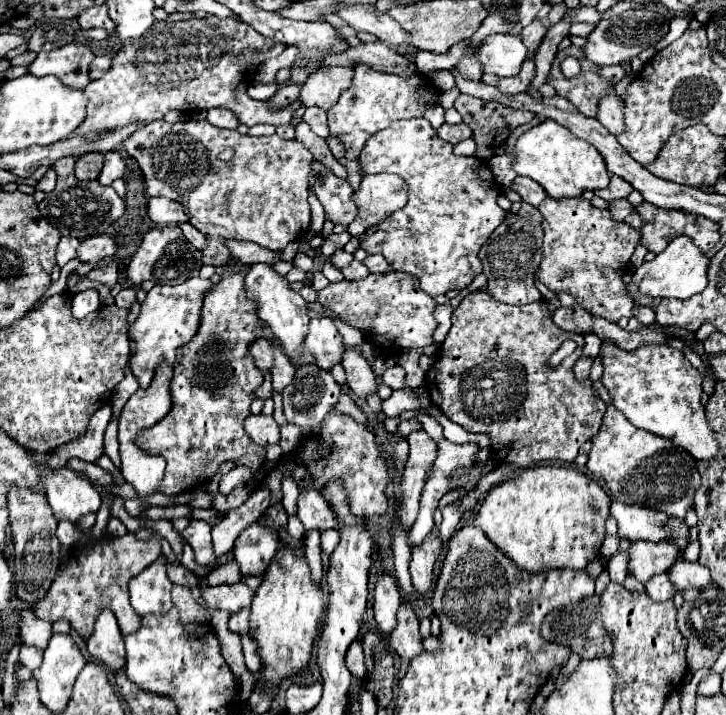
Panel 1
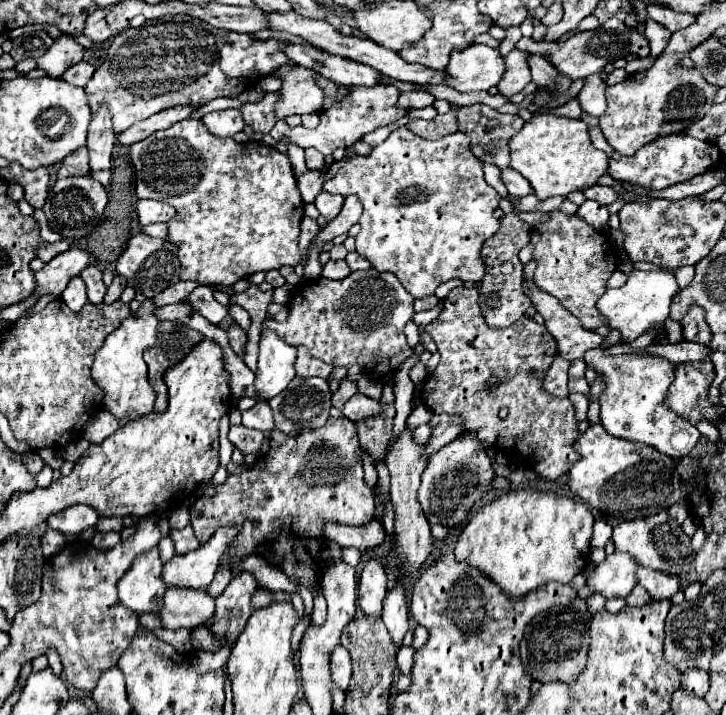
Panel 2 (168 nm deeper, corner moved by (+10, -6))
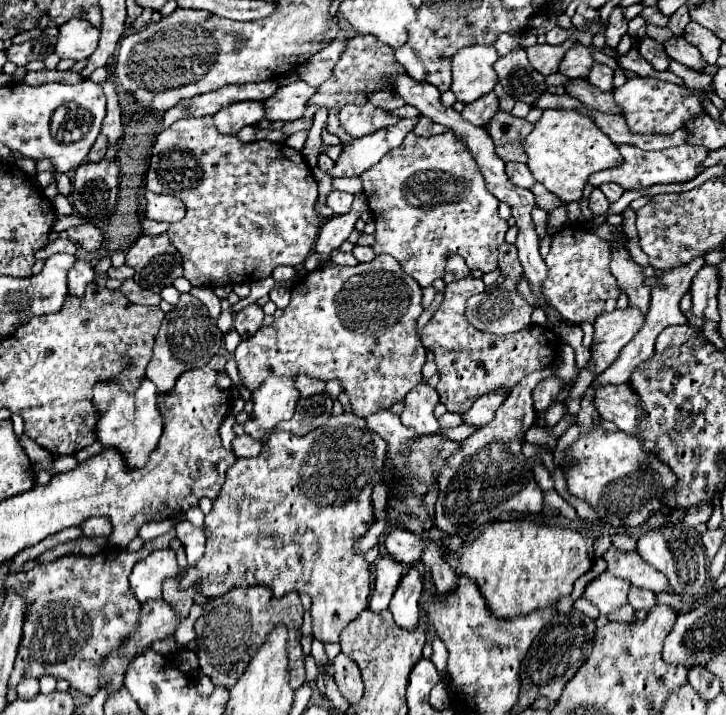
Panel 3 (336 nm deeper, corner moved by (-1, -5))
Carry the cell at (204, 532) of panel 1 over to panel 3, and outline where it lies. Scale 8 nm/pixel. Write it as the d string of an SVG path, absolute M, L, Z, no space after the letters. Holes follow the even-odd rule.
M188 520L176 524L176 536L184 544L186 556L188 556L188 566L194 566L202 556L204 556L204 544L206 544L206 534L202 528L196 528Z

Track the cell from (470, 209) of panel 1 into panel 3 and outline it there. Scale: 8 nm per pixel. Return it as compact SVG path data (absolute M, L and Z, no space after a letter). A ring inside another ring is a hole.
M410 132L398 148L390 150L376 166L362 172L360 180L376 224L372 250L376 254L394 256L404 272L420 284L420 288L428 288L434 280L444 278L448 254L462 256L470 270L482 270L484 274L498 268L498 246L504 242L508 222L498 216L500 202L486 190L480 166L464 140L460 140L454 132L430 138Z

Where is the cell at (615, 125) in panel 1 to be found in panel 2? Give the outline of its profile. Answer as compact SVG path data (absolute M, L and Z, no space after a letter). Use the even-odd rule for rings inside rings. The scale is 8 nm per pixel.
M599 75L587 77L585 85L583 85L583 89L581 89L579 97L577 97L581 109L587 111L593 117L601 117L605 113L605 109L607 109L605 87L607 87L607 83Z

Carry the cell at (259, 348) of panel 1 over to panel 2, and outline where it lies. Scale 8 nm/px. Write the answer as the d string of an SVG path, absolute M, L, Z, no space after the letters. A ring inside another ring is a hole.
M233 323L229 329L227 329L227 335L229 335L229 345L231 349L243 357L245 355L245 343L247 343L247 335L245 331L239 327L239 323Z

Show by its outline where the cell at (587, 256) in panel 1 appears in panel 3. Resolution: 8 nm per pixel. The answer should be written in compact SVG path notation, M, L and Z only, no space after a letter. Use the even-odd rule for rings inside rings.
M564 226L562 230L556 232L556 238L552 238L550 244L550 254L544 258L548 264L548 280L544 282L544 296L548 296L548 302L572 324L582 324L590 322L594 324L596 318L602 312L612 312L616 308L618 300L618 284L616 278L610 272L610 262L612 262L612 246L610 242L598 238L594 232L582 228L582 226Z

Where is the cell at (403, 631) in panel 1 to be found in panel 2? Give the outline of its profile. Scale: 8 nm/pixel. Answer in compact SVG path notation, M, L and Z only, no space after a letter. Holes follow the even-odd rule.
M397 581L383 601L383 623L389 629L393 643L401 645L403 637L409 629L409 609L407 609L407 595L401 581Z

